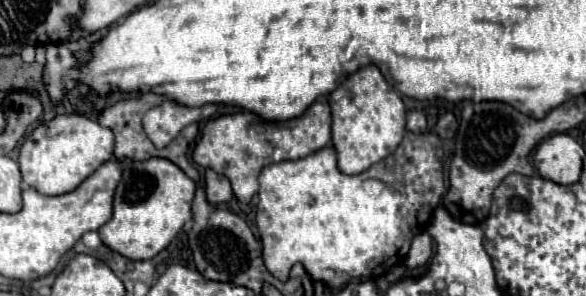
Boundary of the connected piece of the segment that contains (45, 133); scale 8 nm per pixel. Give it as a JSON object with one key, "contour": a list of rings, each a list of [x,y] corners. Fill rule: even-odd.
{"contour":[[[60,114],[50,122],[34,128],[24,140],[18,156],[22,180],[46,196],[58,196],[72,192],[84,178],[88,178],[98,166],[112,158],[114,134],[98,122],[82,114]]]}

